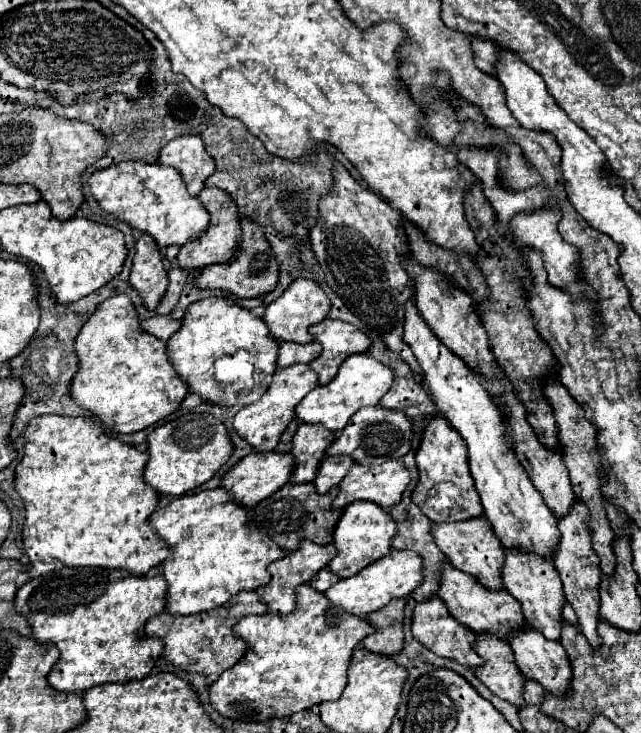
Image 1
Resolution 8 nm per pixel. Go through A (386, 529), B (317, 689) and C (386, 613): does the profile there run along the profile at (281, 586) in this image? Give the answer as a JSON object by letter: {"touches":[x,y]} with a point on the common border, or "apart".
{"A":{"touches":[335,553]},"B":{"touches":[294,602]},"C":"apart"}

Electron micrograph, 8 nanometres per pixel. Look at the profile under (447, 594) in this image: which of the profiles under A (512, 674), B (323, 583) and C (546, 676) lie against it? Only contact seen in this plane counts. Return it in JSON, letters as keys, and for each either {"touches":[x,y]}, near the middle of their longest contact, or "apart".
{"A":{"touches":[493,634]},"B":"apart","C":{"touches":[514,630]}}

